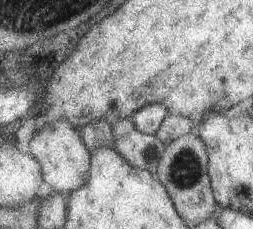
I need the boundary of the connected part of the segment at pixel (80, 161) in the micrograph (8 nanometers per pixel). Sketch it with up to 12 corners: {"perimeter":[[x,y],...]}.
{"perimeter":[[70,120],[30,141],[47,189],[65,195],[91,173],[92,150]]}

